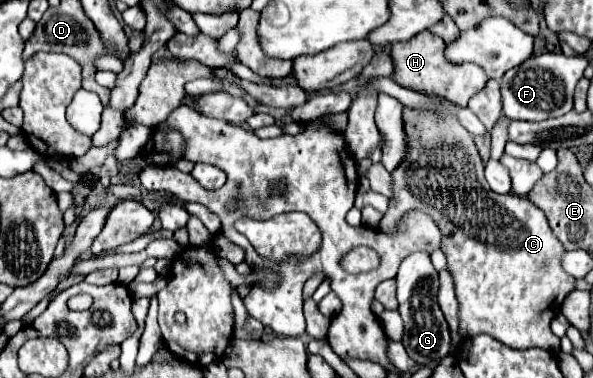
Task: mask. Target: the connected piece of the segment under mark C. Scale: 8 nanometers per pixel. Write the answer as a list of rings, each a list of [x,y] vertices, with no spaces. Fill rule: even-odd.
[[[404,109],[404,129],[406,129],[406,135],[408,135],[408,145],[410,145],[410,153],[406,157],[406,161],[392,173],[394,177],[394,199],[390,203],[390,209],[388,213],[382,217],[380,221],[380,229],[386,231],[386,233],[396,233],[398,229],[398,223],[400,219],[410,213],[410,211],[422,211],[422,213],[428,213],[434,223],[438,225],[438,229],[442,231],[442,251],[446,255],[446,261],[448,261],[448,271],[454,279],[454,285],[456,285],[456,297],[460,297],[460,333],[464,337],[472,337],[472,335],[480,335],[480,333],[486,333],[486,335],[492,335],[496,337],[500,343],[504,345],[510,345],[512,349],[530,349],[530,347],[540,347],[540,349],[546,349],[554,355],[560,355],[560,337],[556,337],[552,331],[550,331],[550,321],[560,313],[560,307],[562,307],[562,301],[566,299],[566,295],[570,295],[574,289],[576,289],[576,279],[570,277],[564,269],[562,269],[562,253],[566,253],[564,245],[554,237],[548,221],[546,221],[546,215],[542,213],[542,209],[538,209],[532,201],[526,201],[526,197],[518,197],[518,195],[498,195],[490,189],[490,185],[486,185],[484,181],[484,165],[480,161],[480,155],[476,151],[476,145],[472,141],[472,135],[458,123],[458,119],[454,117],[440,117],[436,113],[430,113],[430,111],[416,111],[416,109]]]

